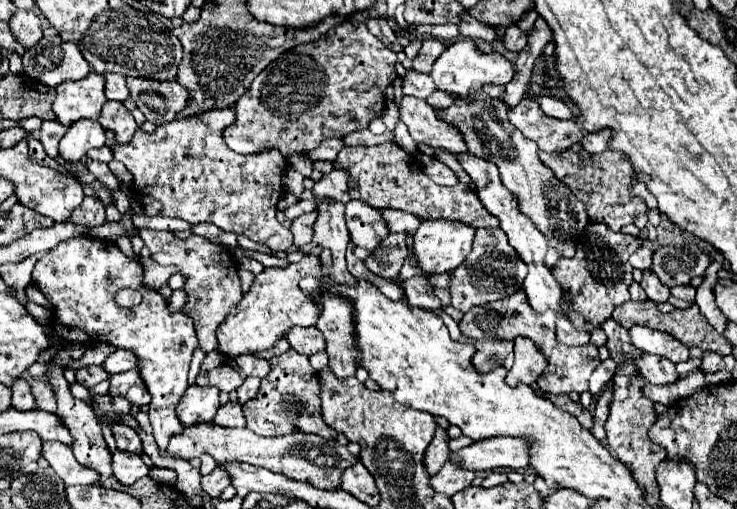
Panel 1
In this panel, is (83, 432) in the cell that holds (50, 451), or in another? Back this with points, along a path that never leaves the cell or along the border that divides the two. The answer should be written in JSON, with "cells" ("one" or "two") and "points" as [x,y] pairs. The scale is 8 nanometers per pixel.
{"cells":"two","points":[[71,446],[75,460],[78,460],[79,464],[85,465],[87,468],[93,469],[95,472],[98,472],[100,483]]}

